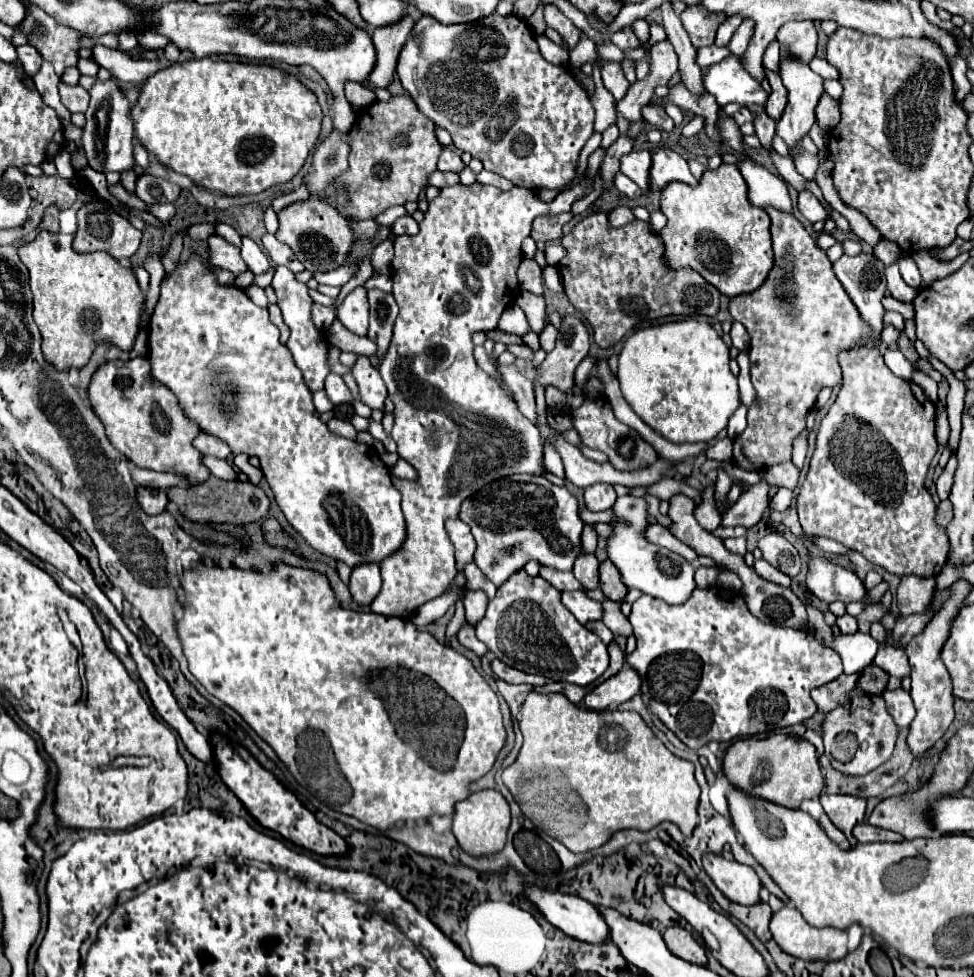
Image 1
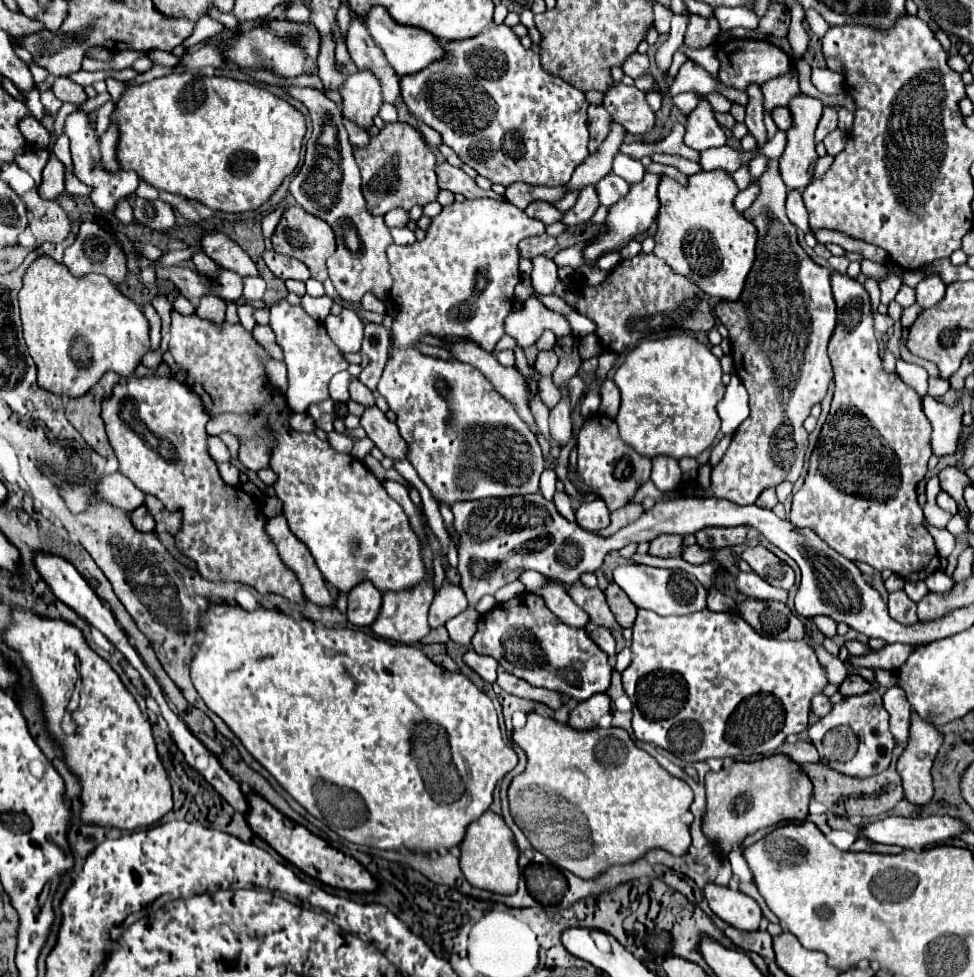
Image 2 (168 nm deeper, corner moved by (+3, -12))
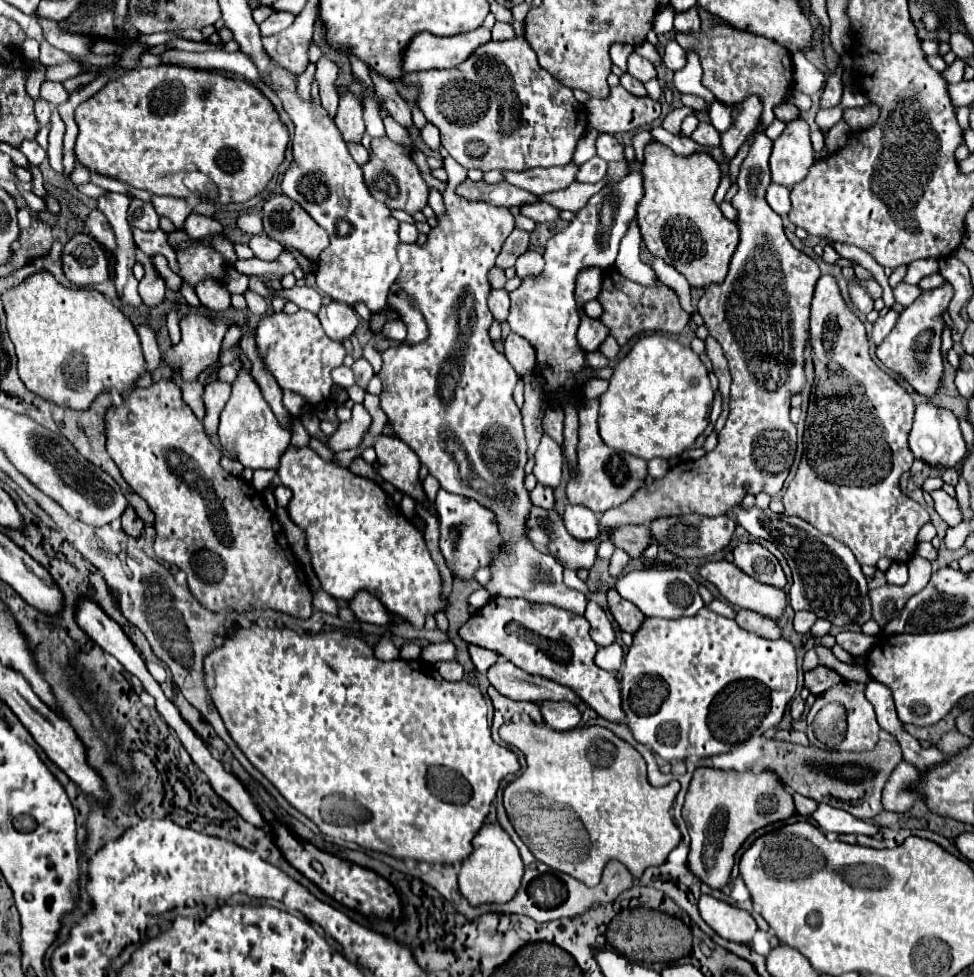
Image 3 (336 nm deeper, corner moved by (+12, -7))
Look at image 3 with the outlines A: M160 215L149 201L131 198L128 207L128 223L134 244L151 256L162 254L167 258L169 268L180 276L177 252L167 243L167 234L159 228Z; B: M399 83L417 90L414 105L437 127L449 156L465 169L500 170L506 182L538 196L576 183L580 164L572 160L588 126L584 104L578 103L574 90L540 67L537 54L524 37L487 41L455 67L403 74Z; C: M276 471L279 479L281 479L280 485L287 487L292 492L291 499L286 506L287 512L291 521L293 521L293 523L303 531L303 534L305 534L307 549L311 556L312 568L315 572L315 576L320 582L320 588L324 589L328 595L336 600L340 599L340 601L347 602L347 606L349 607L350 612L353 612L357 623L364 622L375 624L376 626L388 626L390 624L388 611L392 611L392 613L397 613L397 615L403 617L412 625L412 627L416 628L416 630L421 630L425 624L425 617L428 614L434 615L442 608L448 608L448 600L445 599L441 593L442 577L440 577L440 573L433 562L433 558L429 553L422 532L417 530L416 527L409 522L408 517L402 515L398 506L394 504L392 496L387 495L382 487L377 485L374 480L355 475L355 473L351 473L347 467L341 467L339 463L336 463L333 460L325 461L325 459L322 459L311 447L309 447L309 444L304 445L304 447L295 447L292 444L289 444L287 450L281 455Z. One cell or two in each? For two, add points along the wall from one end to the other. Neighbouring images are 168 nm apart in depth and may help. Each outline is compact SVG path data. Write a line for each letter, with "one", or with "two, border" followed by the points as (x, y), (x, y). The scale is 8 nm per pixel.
A: two, border (131, 226), (146, 231), (159, 229)
B: two, border (571, 162), (558, 167), (533, 167), (523, 171), (506, 170), (504, 172)
C: two, border (347, 602), (359, 590), (364, 589), (370, 592), (388, 610)

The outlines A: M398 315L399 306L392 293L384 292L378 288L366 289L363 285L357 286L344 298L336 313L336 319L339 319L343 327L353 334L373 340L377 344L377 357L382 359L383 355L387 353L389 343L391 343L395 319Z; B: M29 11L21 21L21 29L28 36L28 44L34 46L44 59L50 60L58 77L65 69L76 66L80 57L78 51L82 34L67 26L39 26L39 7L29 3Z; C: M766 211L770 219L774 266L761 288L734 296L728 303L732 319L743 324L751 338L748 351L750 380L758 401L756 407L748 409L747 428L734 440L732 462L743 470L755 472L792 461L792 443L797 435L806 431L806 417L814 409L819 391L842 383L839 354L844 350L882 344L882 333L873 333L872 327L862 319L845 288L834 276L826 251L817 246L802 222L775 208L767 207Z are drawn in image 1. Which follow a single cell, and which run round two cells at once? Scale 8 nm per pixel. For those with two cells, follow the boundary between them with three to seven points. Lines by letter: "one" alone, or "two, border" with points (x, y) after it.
A: two, border (368, 289), (369, 317), (367, 336)
B: one
C: one

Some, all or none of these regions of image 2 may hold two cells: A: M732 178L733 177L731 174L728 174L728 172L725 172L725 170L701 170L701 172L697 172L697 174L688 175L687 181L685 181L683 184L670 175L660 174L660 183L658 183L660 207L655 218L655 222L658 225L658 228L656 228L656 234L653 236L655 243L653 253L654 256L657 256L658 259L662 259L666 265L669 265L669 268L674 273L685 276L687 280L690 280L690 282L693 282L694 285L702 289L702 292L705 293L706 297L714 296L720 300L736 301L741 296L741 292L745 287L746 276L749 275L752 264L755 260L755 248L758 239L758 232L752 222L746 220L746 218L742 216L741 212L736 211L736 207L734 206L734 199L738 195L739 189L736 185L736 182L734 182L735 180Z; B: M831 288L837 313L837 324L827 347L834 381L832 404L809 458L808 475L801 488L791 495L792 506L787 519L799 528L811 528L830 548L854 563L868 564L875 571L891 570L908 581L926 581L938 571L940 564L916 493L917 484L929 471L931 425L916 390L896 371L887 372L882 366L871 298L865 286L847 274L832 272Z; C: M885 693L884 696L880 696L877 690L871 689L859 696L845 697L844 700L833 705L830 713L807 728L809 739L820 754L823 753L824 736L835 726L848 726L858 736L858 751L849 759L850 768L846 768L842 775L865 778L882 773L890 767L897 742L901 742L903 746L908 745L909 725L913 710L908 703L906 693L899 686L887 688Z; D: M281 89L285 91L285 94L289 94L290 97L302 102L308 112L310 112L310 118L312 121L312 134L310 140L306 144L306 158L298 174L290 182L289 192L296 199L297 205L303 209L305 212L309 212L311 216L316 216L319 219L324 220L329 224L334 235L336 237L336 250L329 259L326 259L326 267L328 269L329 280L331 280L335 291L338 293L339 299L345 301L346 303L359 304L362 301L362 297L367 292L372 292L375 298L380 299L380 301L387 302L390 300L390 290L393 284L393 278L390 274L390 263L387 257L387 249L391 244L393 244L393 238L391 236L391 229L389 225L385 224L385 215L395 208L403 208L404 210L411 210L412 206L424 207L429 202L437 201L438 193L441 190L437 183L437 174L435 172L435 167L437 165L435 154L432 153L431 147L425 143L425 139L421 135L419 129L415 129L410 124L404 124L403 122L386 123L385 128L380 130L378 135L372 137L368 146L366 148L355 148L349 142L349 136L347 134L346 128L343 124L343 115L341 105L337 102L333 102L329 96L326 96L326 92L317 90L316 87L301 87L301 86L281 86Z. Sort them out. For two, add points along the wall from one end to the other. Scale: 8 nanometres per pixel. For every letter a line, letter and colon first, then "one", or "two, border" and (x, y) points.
A: one
B: one
C: two, border (882, 696), (882, 705), (888, 714), (888, 729), (897, 741)
D: two, border (353, 147), (352, 153), (360, 172), (361, 192), (366, 207), (371, 213), (384, 215)

